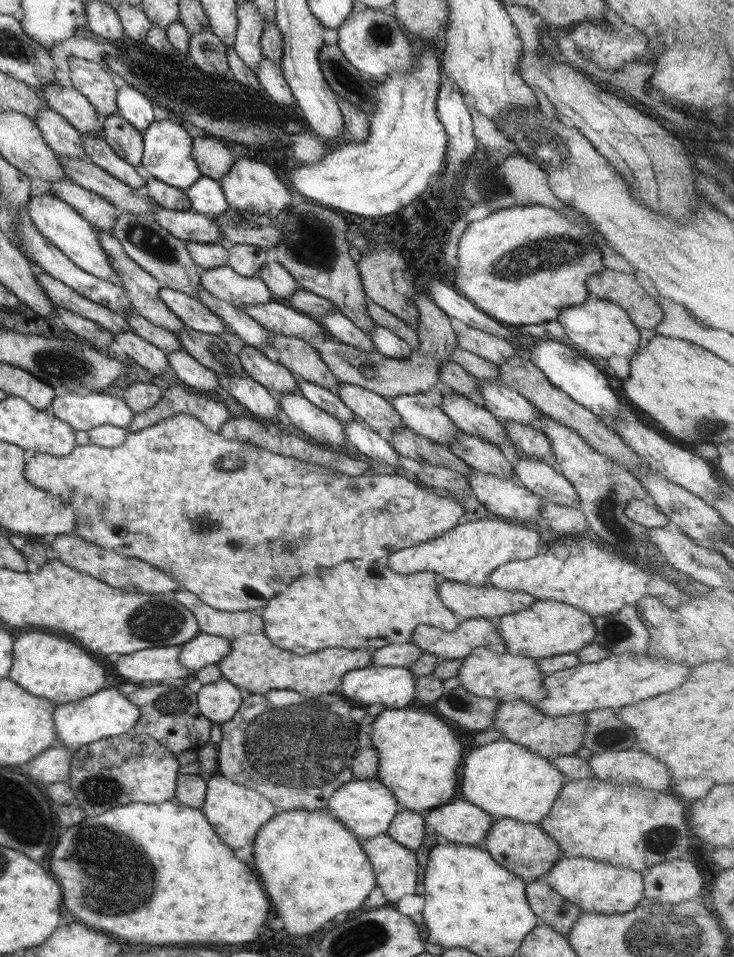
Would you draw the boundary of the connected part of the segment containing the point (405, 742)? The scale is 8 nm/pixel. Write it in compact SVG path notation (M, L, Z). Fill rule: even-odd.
M418 708L386 709L376 716L370 732L371 744L376 747L380 760L378 760L378 774L375 778L380 779L386 785L392 795L396 797L402 809L414 810L424 813L426 811L442 807L450 803L454 794L458 792L458 770L462 766L462 742L456 736L454 725L446 721L442 716L418 710Z

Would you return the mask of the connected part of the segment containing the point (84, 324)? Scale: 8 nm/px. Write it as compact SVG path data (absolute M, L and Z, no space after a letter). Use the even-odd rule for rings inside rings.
M56 307L56 314L72 333L90 341L89 344L97 349L111 352L110 344L114 336L106 328L62 307Z

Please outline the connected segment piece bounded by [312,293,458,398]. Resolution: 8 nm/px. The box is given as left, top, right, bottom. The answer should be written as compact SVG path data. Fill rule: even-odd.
M416 293L418 308L418 327L415 332L419 344L412 350L409 358L392 359L380 354L380 351L362 351L346 343L328 340L312 347L322 355L324 363L342 383L360 385L383 397L417 395L432 390L440 379L440 363L452 361L452 347L458 345L455 332L450 325L449 316L426 294Z

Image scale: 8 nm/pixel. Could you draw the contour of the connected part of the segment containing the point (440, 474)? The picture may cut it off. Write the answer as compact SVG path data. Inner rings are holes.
M421 463L418 480L422 486L430 488L446 488L450 492L470 494L469 482L466 477L461 476L456 470L438 464Z

